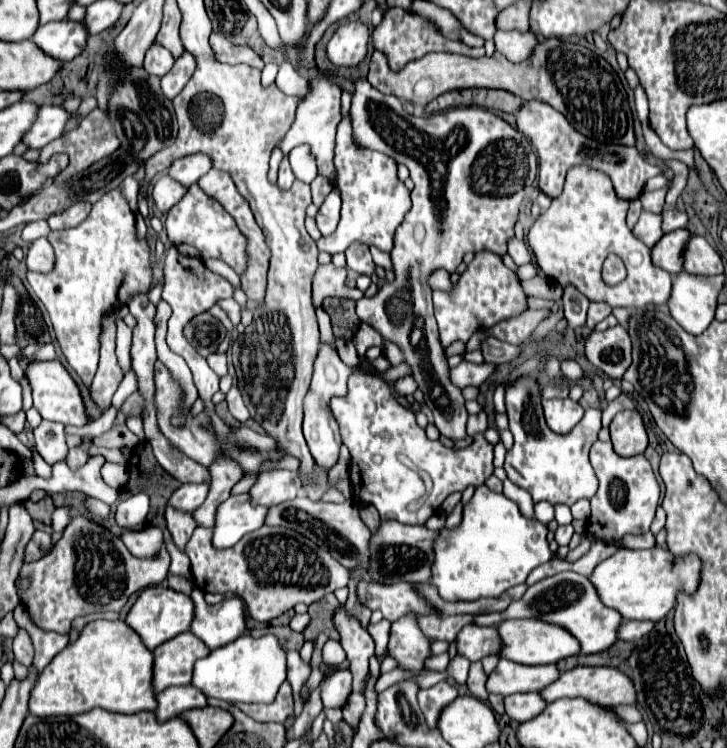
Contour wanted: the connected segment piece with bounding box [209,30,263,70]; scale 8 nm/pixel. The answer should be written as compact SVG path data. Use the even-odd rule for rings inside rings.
M213 30L213 34L209 37L211 48L217 52L217 58L225 64L249 64L257 70L263 68L263 60L259 58L259 54L253 48L247 46L235 46L231 44L223 34Z

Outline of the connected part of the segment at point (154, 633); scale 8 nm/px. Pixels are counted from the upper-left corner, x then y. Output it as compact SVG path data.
M159 584L159 586L145 588L139 594L139 598L133 604L133 608L129 610L125 622L141 636L145 646L155 650L155 646L175 638L181 632L187 632L191 626L191 618L195 618L195 602L191 602L191 596L179 594L179 592L171 590L169 586Z

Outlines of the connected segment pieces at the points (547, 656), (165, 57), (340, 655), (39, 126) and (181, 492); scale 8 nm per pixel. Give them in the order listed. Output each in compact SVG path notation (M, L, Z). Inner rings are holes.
M519 618L519 620L505 620L497 626L503 648L501 658L519 662L519 664L557 664L563 658L579 654L579 642L563 630L563 626L551 626L551 622L539 622L539 618Z
M153 44L149 50L147 50L147 56L145 56L145 70L151 74L151 76L163 76L171 70L175 58L171 56L171 52L167 48L163 48L161 44Z
M328 639L322 650L323 661L331 665L339 665L346 659L346 654L339 641Z
M41 106L35 126L23 138L31 148L43 148L45 144L61 138L65 134L67 122L73 118L73 112L67 112L63 106Z
M203 482L203 484L181 484L173 492L169 504L173 504L179 510L191 510L193 512L205 502L207 490L209 490L209 482Z

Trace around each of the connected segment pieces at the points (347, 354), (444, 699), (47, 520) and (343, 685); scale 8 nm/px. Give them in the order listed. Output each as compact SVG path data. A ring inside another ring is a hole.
M335 338L335 348L339 352L339 358L347 364L347 366L357 366L359 364L359 356L355 350L355 344L351 340L345 338Z
M439 682L427 690L421 690L419 692L419 706L425 714L427 726L437 728L439 714L443 712L443 706L447 706L447 702L453 702L457 696L459 696L457 690L447 682Z
M50 496L44 497L41 502L27 500L25 504L27 504L27 510L29 510L29 514L31 514L33 520L39 520L43 524L51 524L51 516L55 512L55 506L53 506Z
M337 670L329 678L321 682L321 698L323 706L327 708L339 708L347 706L347 696L351 696L351 672L349 670Z

